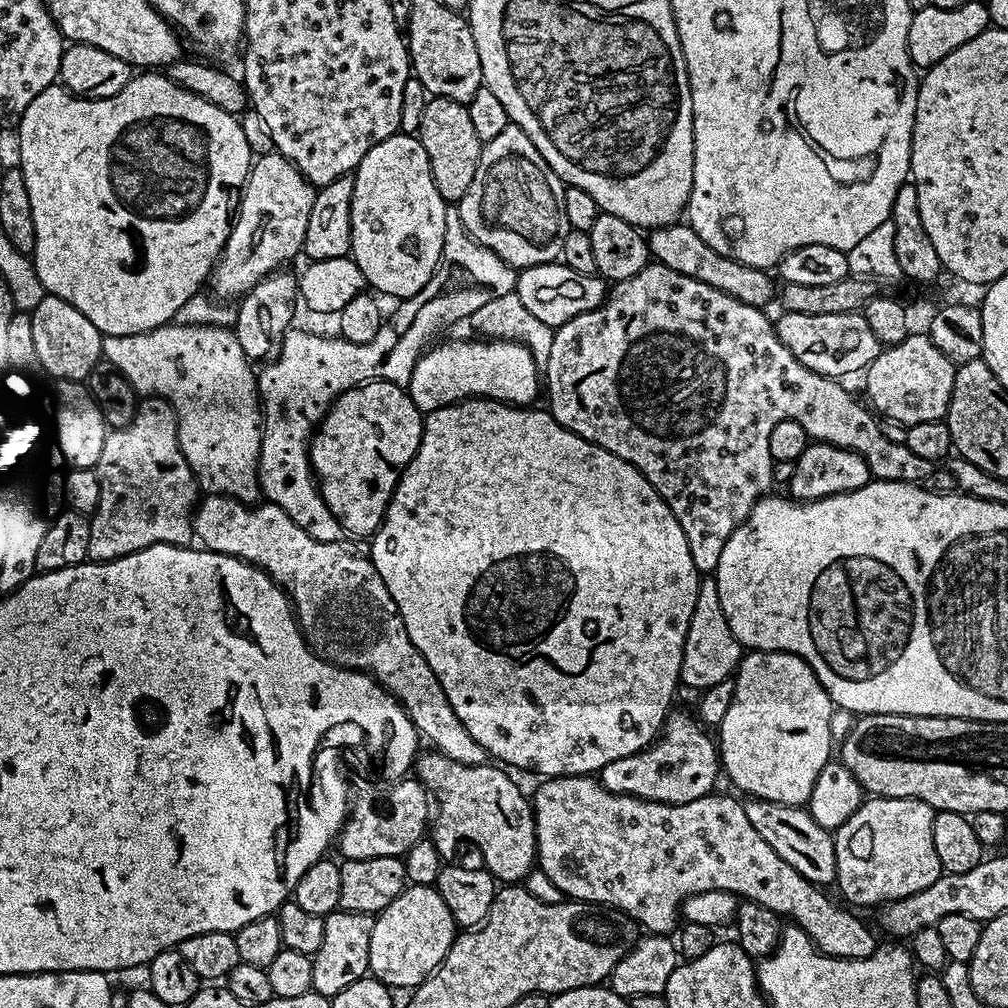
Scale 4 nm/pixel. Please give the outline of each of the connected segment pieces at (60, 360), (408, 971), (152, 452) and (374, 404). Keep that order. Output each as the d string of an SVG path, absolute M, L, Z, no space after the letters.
M44 295L42 302L30 313L34 326L34 343L38 362L42 362L45 373L53 381L74 380L87 381L88 375L94 370L94 366L102 359L104 351L104 337L82 314L82 310L74 310L70 302L62 302L57 296Z
M413 884L405 887L404 892L398 894L398 898L394 898L394 902L390 902L390 906L375 913L370 934L369 973L393 990L417 988L440 965L442 958L446 958L452 941L456 939L457 935L458 925L456 919L450 914L450 906L446 906L446 902L442 902L442 894L438 894L438 890L434 886Z
M146 396L137 403L130 426L114 428L102 442L102 454L95 466L98 482L102 482L102 498L90 526L88 560L117 560L131 552L146 550L155 544L193 543L192 517L198 503L198 485L178 442L178 422L172 403L161 396Z
M372 380L369 384L359 384L356 388L346 390L329 407L319 428L312 433L308 456L312 460L312 470L322 498L326 506L330 506L330 514L338 518L349 537L368 538L379 530L398 478L418 450L423 429L424 416L414 406L407 391L385 380Z

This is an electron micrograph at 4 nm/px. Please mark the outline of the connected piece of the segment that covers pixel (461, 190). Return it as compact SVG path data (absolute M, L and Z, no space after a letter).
M431 97L422 110L418 139L422 142L422 150L426 150L426 158L430 158L430 174L434 174L438 194L442 194L446 202L459 202L466 190L470 190L470 182L474 182L474 170L478 170L482 147L470 122L468 106L450 98Z

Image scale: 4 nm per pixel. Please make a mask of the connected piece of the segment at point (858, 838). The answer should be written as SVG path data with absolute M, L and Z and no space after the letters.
M878 796L875 798L865 799L863 804L858 806L858 810L854 814L850 814L850 818L841 827L835 829L836 838L836 878L835 887L840 887L840 892L849 900L847 903L852 904L876 904L875 906L883 906L890 900L901 900L910 894L918 894L922 890L926 890L926 886L933 884L938 877L942 875L942 869L938 862L938 853L934 851L934 830L932 829L932 817L934 815L933 808L926 802L921 800L911 800L910 798L886 798Z

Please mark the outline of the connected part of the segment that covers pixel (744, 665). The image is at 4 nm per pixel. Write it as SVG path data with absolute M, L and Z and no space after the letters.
M749 651L734 673L730 710L718 726L723 775L745 797L807 805L818 774L834 756L832 712L831 698L802 658L789 652Z

